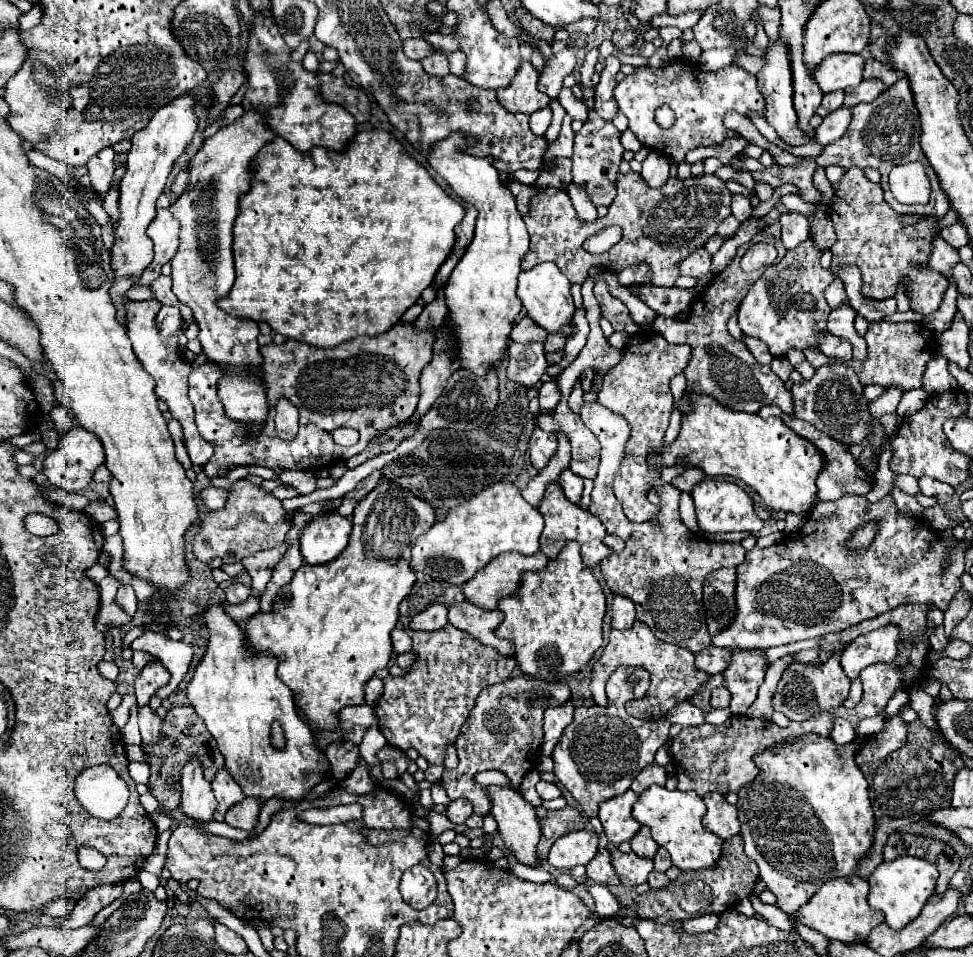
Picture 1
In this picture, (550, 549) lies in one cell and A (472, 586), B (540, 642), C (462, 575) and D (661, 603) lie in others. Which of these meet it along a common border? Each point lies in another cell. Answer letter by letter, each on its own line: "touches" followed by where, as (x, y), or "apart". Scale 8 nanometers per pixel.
A: touches (544, 554)
B: touches (580, 553)
C: touches (543, 527)
D: touches (599, 520)

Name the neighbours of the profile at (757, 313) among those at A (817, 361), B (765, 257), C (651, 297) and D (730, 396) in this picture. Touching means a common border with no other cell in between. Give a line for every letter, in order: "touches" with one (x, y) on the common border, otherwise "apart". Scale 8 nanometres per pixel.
A: touches (812, 346)
B: touches (768, 266)
C: apart
D: touches (747, 291)

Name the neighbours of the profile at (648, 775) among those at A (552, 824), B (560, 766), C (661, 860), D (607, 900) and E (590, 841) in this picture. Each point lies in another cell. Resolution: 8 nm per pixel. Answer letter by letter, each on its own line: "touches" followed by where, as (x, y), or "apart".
A: apart
B: touches (640, 772)
C: apart
D: apart
E: apart

